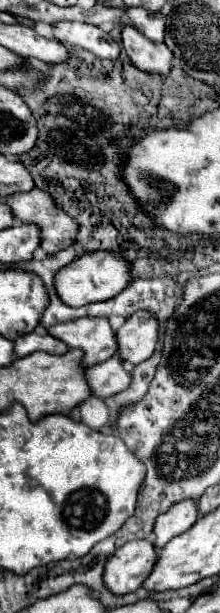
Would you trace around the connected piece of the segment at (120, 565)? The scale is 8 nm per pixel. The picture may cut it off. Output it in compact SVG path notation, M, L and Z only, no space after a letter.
M133 540L121 546L105 566L105 584L115 594L135 592L157 562L157 548L149 540Z

